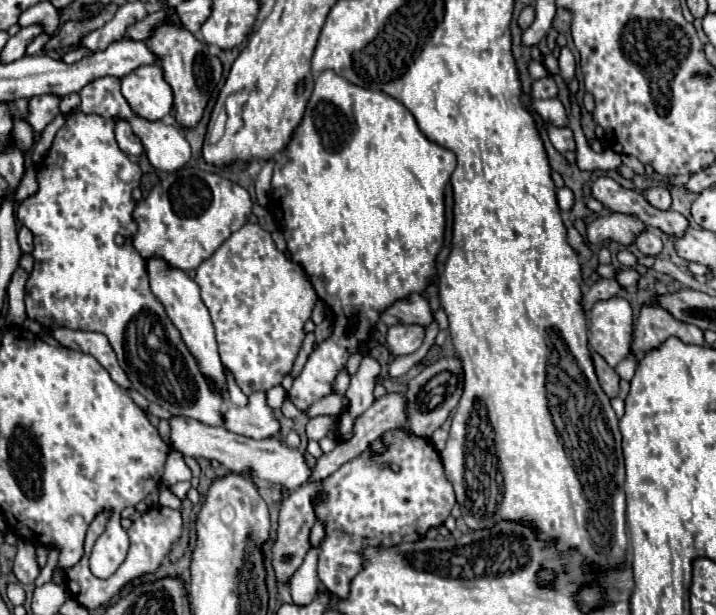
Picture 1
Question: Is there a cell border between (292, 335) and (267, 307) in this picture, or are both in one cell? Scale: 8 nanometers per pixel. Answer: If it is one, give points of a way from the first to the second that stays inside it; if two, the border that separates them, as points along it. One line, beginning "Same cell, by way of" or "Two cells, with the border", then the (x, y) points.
Same cell, by way of (281, 311)

